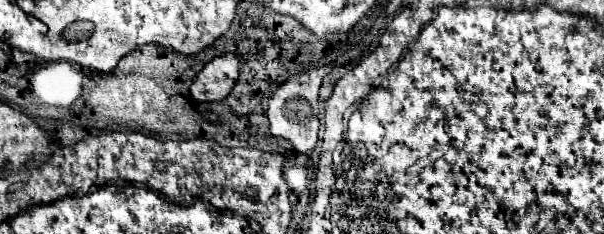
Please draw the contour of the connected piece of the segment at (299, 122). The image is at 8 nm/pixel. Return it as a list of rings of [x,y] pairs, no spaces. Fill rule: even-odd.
[[[326,65],[320,68],[311,68],[299,74],[293,74],[285,84],[281,84],[273,96],[269,98],[269,122],[271,122],[271,134],[277,138],[289,140],[299,152],[307,154],[315,148],[319,132],[319,88],[323,78],[332,67]]]

